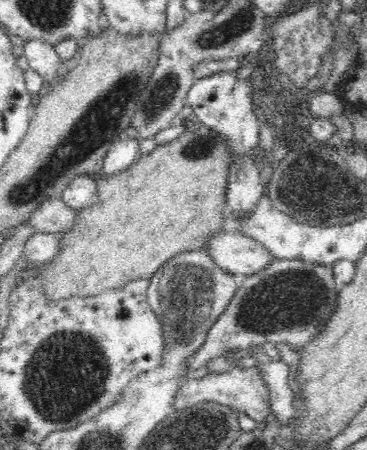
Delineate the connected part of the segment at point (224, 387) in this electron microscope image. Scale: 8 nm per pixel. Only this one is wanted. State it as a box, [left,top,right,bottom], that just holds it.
[174,367,270,422]

